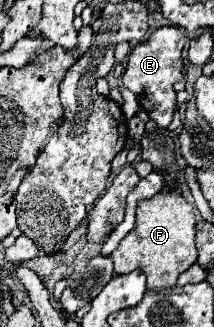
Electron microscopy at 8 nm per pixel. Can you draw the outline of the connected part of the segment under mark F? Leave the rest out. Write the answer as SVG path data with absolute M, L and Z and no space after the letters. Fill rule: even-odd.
M159 192L149 200L137 202L135 228L113 250L115 274L127 274L135 268L147 276L147 288L173 288L179 274L197 262L195 248L195 208L179 192Z

